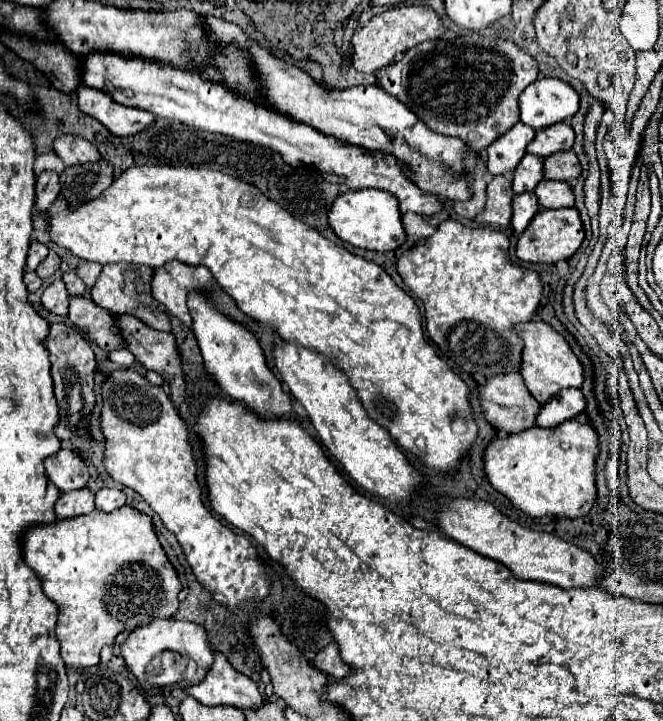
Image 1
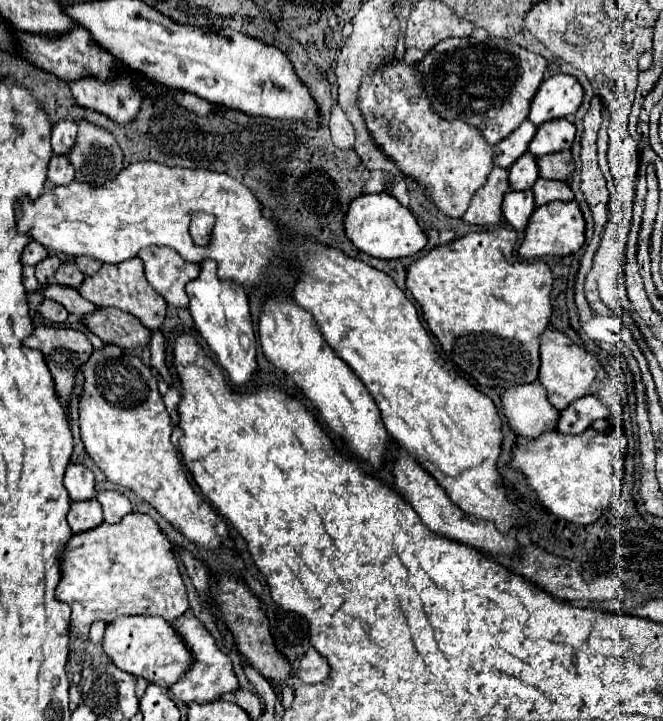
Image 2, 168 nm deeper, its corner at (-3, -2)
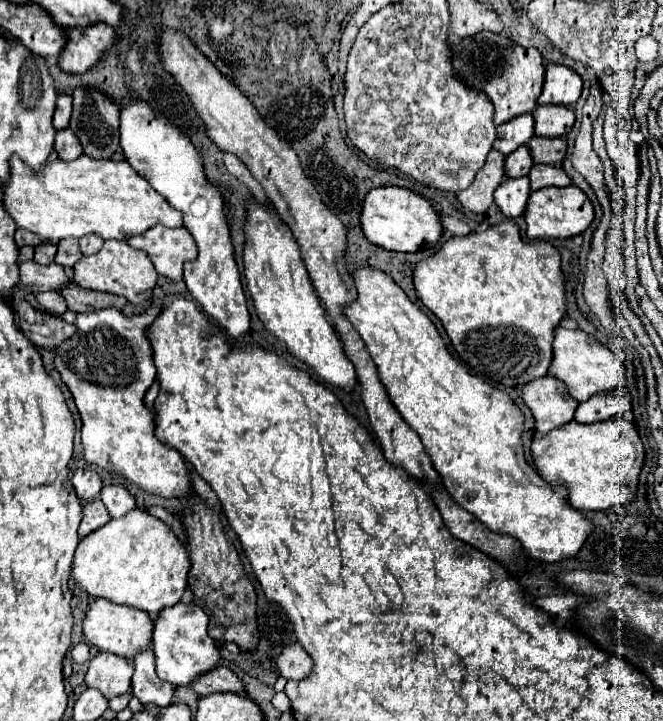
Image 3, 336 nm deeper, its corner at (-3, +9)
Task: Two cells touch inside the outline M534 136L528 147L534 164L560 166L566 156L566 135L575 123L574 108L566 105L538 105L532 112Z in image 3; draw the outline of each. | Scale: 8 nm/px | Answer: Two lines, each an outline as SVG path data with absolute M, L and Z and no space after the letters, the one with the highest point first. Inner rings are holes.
M538 105L532 114L537 137L565 138L575 123L574 108L566 105Z
M533 136L528 147L534 164L560 166L566 156L567 141L563 137Z

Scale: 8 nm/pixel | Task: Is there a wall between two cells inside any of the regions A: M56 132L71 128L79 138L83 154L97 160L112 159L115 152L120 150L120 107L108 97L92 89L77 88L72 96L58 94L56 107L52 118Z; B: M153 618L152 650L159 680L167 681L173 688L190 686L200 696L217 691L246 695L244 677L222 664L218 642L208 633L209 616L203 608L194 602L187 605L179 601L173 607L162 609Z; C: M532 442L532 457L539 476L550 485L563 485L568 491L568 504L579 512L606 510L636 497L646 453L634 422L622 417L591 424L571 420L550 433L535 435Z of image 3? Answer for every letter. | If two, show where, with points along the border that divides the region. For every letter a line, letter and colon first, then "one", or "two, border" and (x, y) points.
A: two, border (72, 96), (69, 119), (70, 127)
B: two, border (222, 664), (198, 678), (190, 686)
C: one

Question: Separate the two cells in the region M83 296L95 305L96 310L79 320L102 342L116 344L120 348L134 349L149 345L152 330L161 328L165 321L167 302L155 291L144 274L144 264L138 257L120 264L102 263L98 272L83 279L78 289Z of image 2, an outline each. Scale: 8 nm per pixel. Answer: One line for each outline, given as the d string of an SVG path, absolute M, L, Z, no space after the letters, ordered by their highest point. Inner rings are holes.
M138 257L130 258L120 264L102 263L98 272L83 279L78 289L79 295L92 302L96 308L115 307L138 318L145 328L161 328L165 321L167 302L155 291L144 274L144 264Z
M115 307L96 308L79 320L104 343L130 350L150 343L151 330L132 314Z

